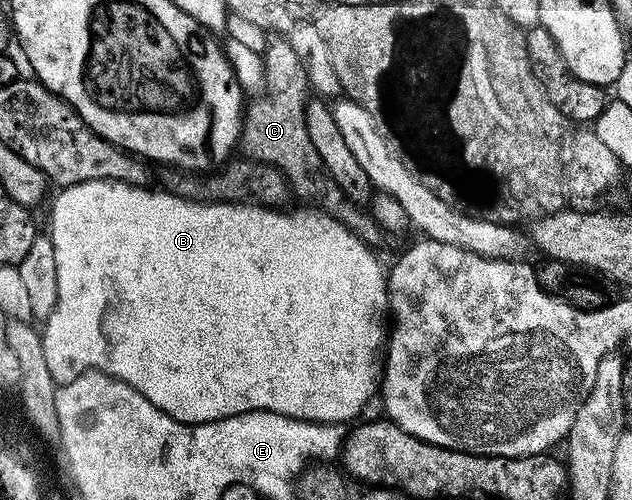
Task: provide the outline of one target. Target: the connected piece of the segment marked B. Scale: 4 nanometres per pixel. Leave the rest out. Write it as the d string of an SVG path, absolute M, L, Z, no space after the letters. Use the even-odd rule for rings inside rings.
M95 180L94 182L80 182L74 186L66 186L60 191L61 194L53 202L53 215L49 218L48 237L53 239L55 248L55 268L59 276L60 295L63 295L63 301L58 300L55 308L44 319L44 333L57 338L61 334L62 340L67 343L67 354L73 360L74 375L83 373L84 370L96 368L103 370L114 378L123 380L131 388L135 388L147 400L163 412L167 412L175 420L186 422L188 426L194 426L200 422L214 422L223 420L231 416L239 416L247 412L256 410L266 410L282 414L288 418L298 418L300 422L320 422L322 424L346 424L352 423L357 413L368 404L378 393L379 387L383 381L383 351L387 346L387 315L389 314L389 280L387 277L387 266L377 259L377 254L364 242L362 235L358 231L344 227L343 224L335 220L335 217L328 214L327 211L318 208L316 205L305 206L302 210L293 210L288 214L285 208L274 208L271 205L258 204L253 200L240 202L194 202L191 199L183 199L177 195L166 192L161 188L149 190L145 186L128 186L125 182L108 182L107 180ZM193 362L193 382L189 382L189 365Z

